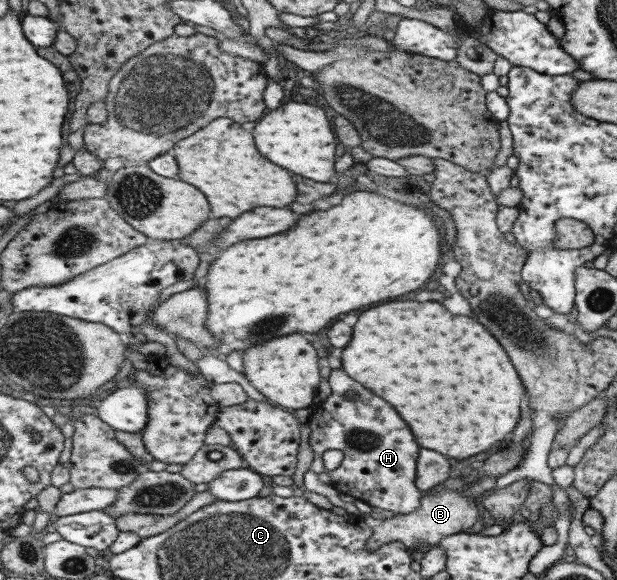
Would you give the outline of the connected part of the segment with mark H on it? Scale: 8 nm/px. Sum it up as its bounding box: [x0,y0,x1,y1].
[308,370,422,514]

